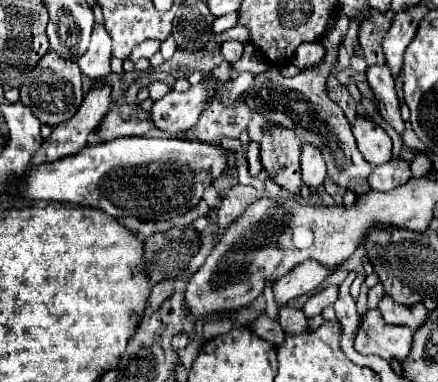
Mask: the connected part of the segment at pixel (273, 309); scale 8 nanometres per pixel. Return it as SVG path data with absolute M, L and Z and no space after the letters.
M266 284L263 296L266 300L265 313L273 320L279 320L279 306L274 298L271 284Z

